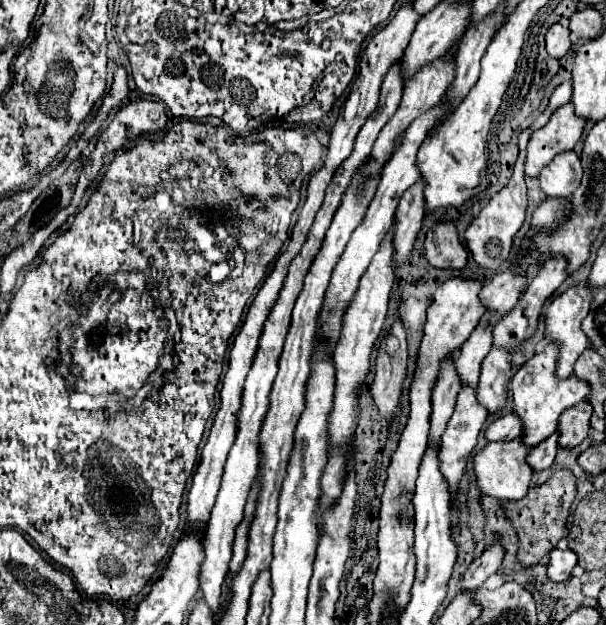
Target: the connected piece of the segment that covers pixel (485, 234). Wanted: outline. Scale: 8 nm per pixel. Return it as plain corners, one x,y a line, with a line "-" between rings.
564,82
564,84
560,84
556,90
554,90
554,94
552,94
552,98
550,98
550,104
548,104
548,108
540,114
540,118
528,128
528,130
524,130
522,134
520,134
520,156
518,156
518,160
516,160
516,166
514,166
514,176
510,178
510,182
508,182
508,186
506,188
502,188
496,196
492,196
490,198
490,202
480,210
480,214
472,220
472,224
466,228
466,246
468,246
468,250
472,252
472,258
474,258
474,262
478,262
482,268
486,268
486,270
498,270
498,260
492,260
490,256
488,256
488,252
486,252
486,242
488,240
492,240
492,238
496,238
496,240
500,240
500,246
504,248
504,252
510,252
510,248
512,248
512,242
514,242
514,236
518,234
518,230
522,228
522,224
524,224
524,218
526,218
526,182
524,182
524,162
526,162
526,144
528,144
528,140
530,140
530,136
532,136
532,132
536,132
538,128
544,128
546,126
546,120
550,120
550,112
554,112
554,108
560,108
562,104
570,104
570,92
572,92
572,84
570,82

